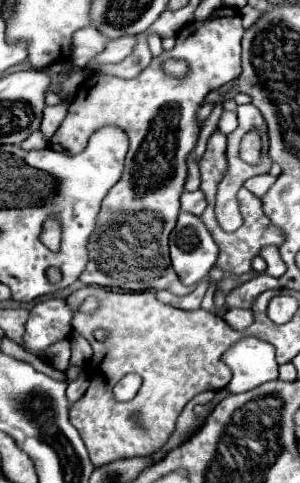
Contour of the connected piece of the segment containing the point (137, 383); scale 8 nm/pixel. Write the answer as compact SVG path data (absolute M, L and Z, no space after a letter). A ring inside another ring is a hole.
M125 375L119 381L119 385L113 389L115 391L113 395L115 395L117 401L131 401L137 395L139 387L141 387L141 377L137 377L137 375Z

